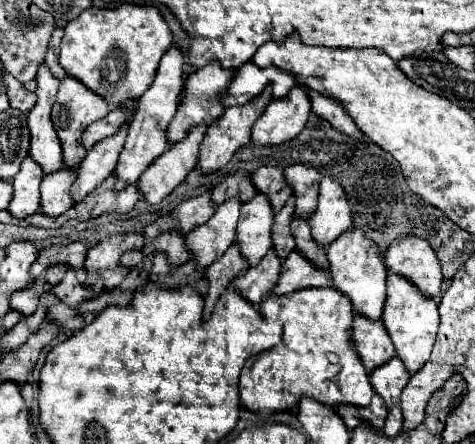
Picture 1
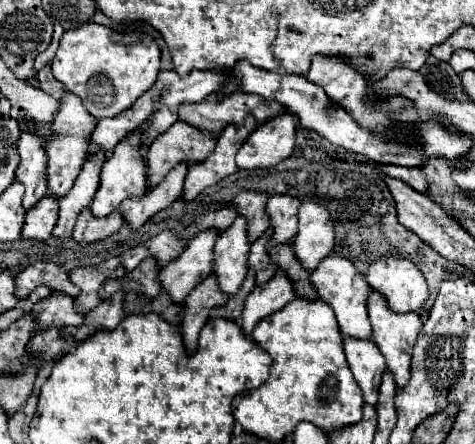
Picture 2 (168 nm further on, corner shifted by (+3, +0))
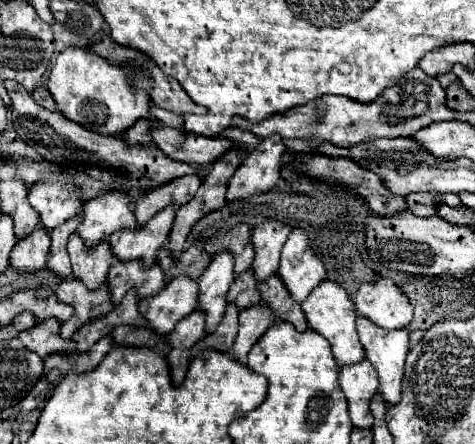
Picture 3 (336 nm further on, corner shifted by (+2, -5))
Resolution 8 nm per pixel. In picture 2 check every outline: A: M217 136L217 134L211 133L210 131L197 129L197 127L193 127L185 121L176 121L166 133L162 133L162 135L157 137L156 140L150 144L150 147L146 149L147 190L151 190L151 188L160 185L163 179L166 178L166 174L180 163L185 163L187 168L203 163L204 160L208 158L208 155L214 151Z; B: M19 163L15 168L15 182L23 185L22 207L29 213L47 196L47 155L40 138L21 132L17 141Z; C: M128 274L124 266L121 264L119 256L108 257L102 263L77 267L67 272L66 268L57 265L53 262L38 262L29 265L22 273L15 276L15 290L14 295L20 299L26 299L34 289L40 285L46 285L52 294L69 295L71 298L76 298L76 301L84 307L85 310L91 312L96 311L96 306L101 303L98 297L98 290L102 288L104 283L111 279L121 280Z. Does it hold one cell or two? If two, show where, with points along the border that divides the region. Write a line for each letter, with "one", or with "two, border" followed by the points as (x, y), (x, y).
A: one
B: one
C: two, border (68, 272), (69, 280), (78, 290), (76, 298)

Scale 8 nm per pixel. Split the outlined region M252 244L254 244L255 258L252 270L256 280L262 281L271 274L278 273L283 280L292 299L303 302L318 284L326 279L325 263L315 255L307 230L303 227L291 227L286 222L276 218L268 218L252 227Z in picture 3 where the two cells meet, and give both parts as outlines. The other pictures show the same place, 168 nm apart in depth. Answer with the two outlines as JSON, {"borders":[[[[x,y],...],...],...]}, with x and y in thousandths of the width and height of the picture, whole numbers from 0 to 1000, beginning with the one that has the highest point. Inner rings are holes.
{"borders":[[[[564,491],[531,511],[528,543],[537,568],[531,608],[539,631],[552,633],[585,615],[592,565],[613,516],[608,505],[581,491]]],[[[615,511],[592,565],[585,617],[615,673],[629,682],[686,628],[684,592],[663,574],[642,514]]]]}

